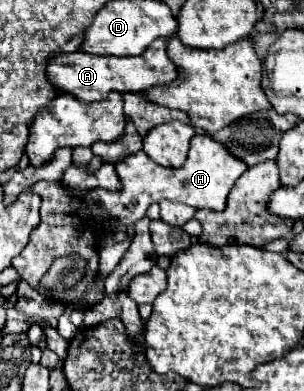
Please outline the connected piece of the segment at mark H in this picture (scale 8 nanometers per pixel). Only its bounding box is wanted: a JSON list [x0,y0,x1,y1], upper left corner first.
[93,134,247,224]

